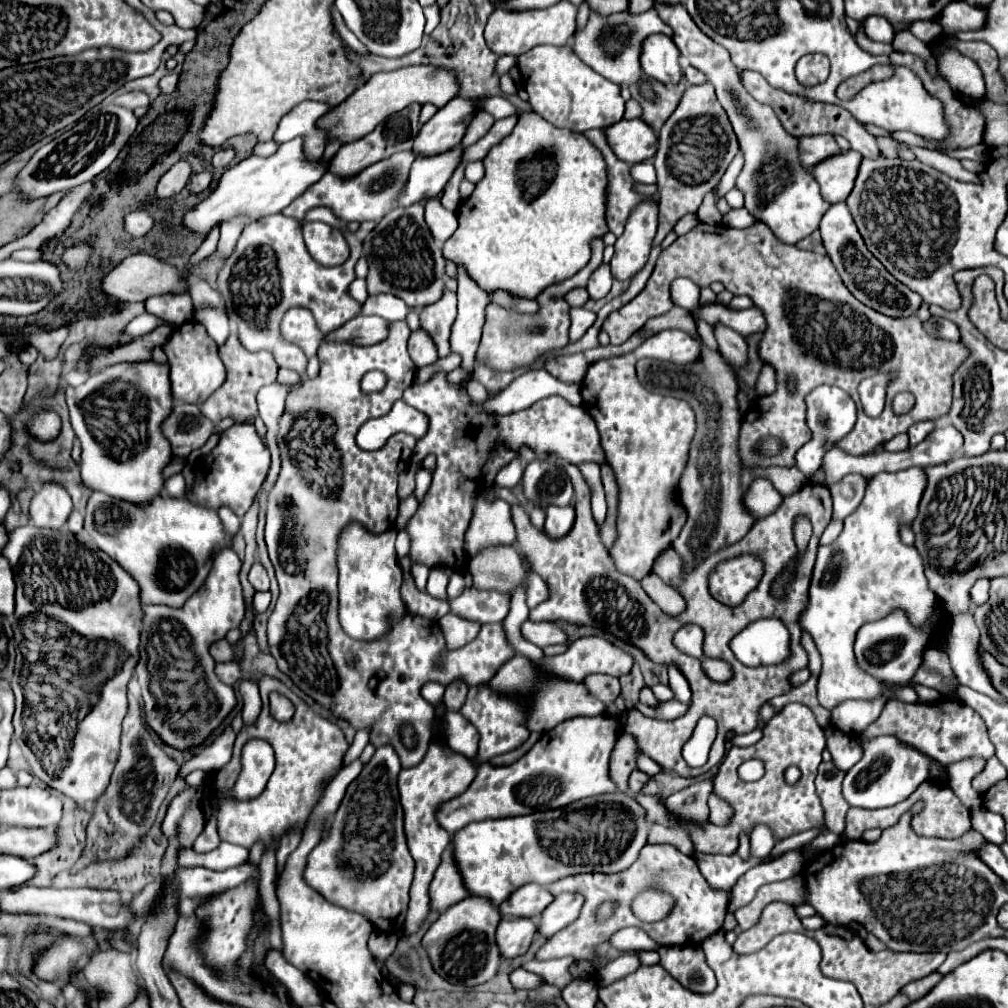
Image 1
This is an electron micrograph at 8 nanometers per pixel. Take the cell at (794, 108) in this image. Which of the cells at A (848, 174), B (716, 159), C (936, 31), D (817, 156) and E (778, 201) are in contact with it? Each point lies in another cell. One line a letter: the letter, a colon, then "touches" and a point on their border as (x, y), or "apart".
A: touches (858, 152)
B: apart
C: apart
D: touches (817, 134)
E: touches (769, 105)

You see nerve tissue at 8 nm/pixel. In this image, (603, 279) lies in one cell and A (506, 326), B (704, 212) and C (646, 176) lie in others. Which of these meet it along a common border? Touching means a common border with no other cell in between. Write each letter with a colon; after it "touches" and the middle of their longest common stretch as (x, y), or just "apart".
A: touches (591, 274)
B: apart
C: apart

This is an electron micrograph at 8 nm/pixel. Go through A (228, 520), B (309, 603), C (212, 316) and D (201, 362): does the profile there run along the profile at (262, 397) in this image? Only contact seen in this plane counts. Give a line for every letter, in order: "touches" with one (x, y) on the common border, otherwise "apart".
A: apart
B: touches (280, 419)
C: apart
D: apart

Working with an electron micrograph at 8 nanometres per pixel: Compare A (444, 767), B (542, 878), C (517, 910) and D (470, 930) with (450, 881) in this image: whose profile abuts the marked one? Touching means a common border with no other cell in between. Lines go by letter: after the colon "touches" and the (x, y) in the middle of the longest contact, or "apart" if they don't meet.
A: touches (433, 876)
B: touches (459, 868)
C: apart
D: touches (454, 904)

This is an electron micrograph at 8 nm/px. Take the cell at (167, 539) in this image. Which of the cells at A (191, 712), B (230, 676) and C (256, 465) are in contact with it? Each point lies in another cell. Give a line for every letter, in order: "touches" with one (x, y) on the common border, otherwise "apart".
A: touches (186, 601)
B: apart
C: touches (201, 504)

